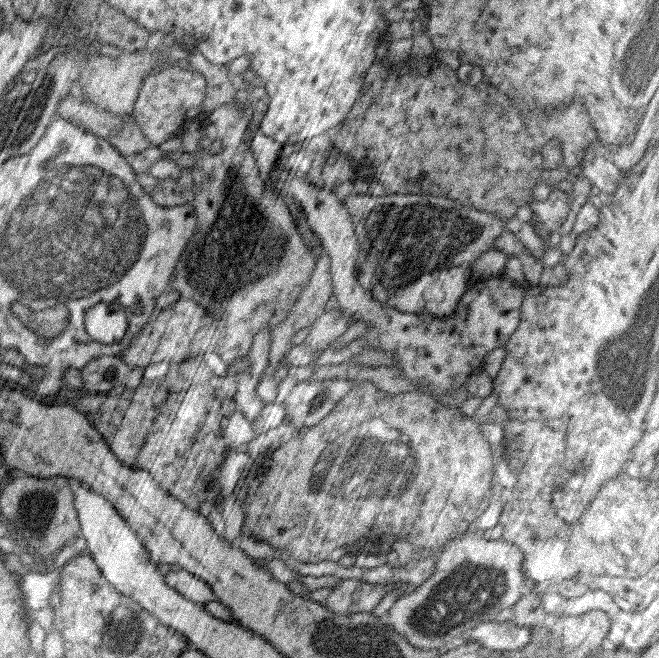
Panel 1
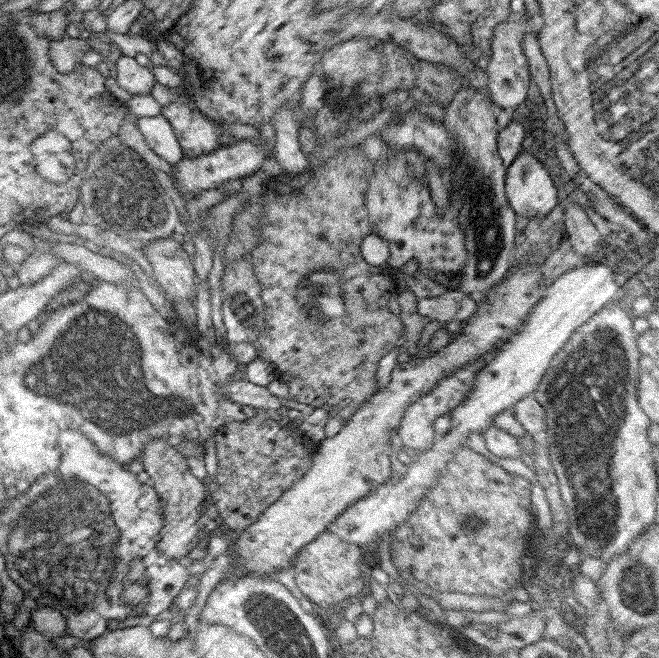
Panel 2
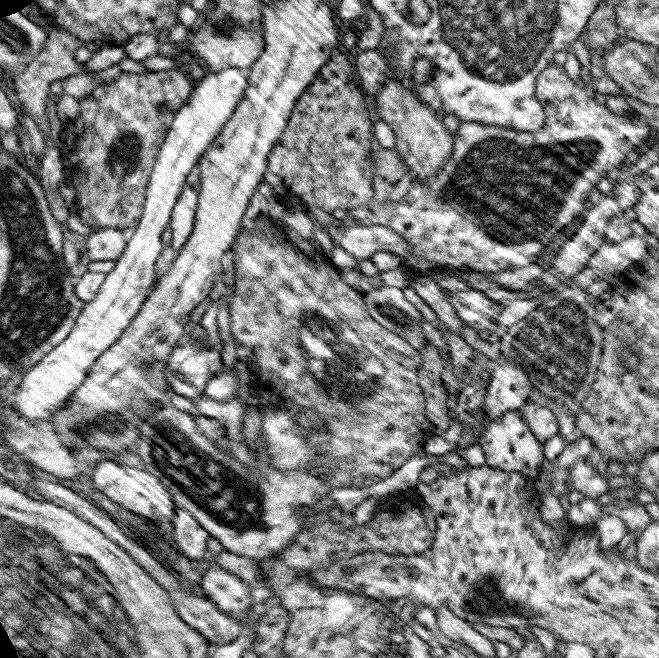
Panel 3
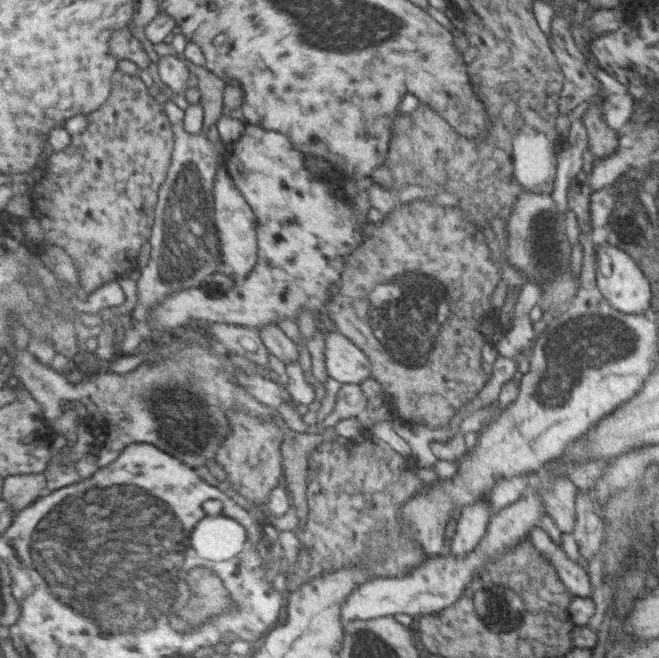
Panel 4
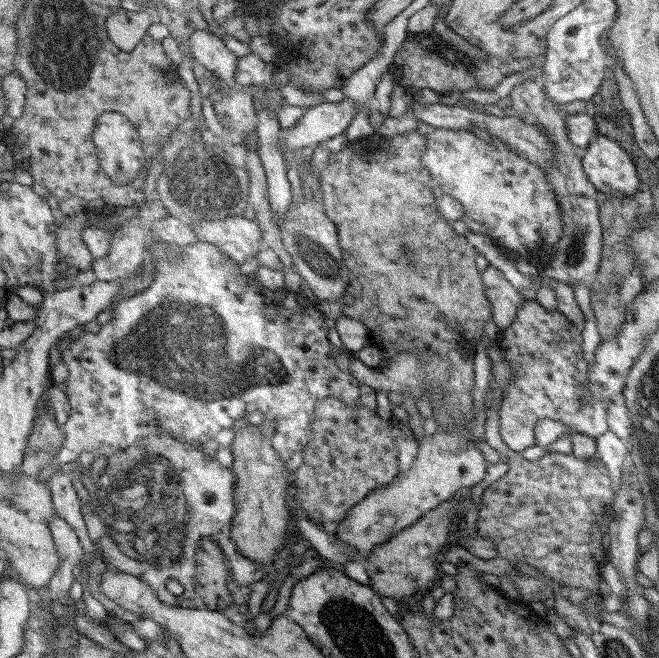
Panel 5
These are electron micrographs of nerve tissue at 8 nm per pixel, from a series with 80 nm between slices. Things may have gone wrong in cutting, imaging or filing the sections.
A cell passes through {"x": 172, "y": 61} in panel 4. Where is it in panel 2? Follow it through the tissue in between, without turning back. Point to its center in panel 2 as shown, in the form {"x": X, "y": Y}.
{"x": 137, "y": 80}

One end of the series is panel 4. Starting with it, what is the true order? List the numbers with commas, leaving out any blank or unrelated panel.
4, 1, 3, 2, 5

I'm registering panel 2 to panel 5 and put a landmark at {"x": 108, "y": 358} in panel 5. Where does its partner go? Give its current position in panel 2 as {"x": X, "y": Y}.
{"x": 34, "y": 382}

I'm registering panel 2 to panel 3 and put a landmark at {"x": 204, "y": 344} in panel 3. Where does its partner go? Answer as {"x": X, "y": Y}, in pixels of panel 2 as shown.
{"x": 428, "y": 323}

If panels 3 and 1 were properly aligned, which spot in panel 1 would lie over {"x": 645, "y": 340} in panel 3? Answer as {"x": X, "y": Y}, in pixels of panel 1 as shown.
{"x": 431, "y": 151}

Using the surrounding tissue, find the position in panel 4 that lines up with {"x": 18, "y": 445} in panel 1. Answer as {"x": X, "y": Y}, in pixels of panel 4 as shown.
{"x": 313, "y": 653}

